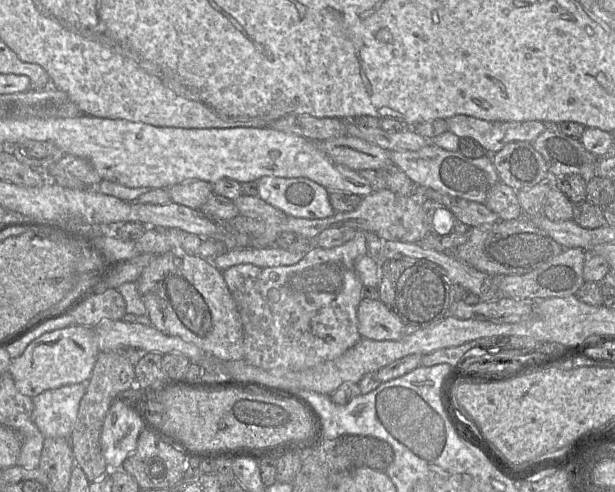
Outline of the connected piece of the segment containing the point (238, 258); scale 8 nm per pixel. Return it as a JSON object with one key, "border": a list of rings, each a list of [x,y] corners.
{"border":[[[277,246],[263,249],[233,249],[215,258],[202,258],[208,264],[224,271],[240,264],[252,264],[260,268],[290,266],[300,262],[305,252],[289,252]]]}

